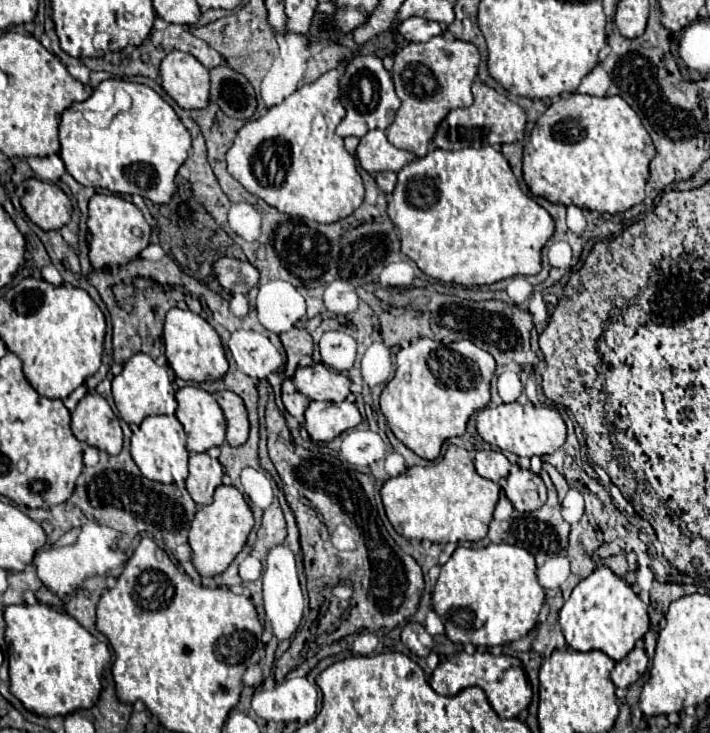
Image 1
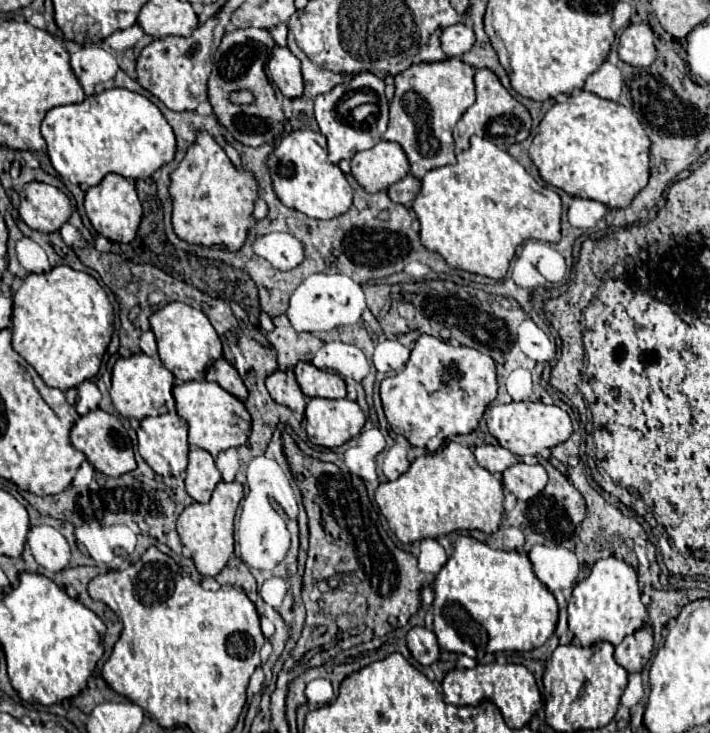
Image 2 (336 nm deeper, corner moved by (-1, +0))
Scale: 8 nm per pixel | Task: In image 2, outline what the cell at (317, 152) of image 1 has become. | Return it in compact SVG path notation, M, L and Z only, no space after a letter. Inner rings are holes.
M296 129L288 133L274 145L274 151L266 159L266 167L272 177L274 193L290 209L312 219L334 219L352 207L352 187L340 167L328 161L326 137L322 133L310 129Z

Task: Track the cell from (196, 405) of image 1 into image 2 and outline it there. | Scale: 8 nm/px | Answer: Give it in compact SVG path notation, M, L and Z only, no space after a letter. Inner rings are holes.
M186 381L176 383L172 389L172 395L176 399L176 411L182 419L186 419L190 427L190 445L206 449L212 457L216 457L220 451L226 451L230 447L240 447L248 439L250 429L242 429L240 421L250 421L246 407L242 401L226 393L218 383L208 381Z

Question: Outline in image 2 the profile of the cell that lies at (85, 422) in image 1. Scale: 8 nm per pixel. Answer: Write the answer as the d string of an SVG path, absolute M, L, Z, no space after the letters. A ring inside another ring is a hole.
M94 409L88 415L80 417L70 431L70 441L78 451L82 451L86 455L86 459L94 465L94 469L104 475L116 477L116 475L124 475L124 473L136 469L132 441L126 435L124 425L120 423L118 417L114 417L102 409Z

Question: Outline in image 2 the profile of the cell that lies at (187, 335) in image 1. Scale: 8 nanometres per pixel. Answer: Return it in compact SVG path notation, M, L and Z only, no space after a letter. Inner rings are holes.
M168 303L150 317L162 365L182 381L202 381L206 371L222 357L222 343L208 317L184 303Z

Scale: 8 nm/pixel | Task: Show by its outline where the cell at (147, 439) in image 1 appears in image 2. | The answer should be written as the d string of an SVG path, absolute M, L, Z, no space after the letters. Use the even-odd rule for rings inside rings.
M164 413L158 417L146 417L140 421L138 429L138 453L142 459L150 465L152 471L156 471L162 477L178 477L186 471L188 465L188 425L178 413Z

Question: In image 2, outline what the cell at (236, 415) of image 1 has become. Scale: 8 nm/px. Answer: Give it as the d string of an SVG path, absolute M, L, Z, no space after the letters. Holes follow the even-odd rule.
M218 359L206 373L206 381L214 381L218 383L222 389L226 389L230 395L234 395L240 401L246 401L248 391L238 375L238 371L226 361L226 359Z

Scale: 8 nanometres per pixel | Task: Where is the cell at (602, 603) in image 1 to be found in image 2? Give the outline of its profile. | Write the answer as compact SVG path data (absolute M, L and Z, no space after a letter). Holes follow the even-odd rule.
M616 557L598 559L590 575L574 587L568 601L568 627L582 647L590 647L598 641L608 641L616 647L626 635L638 631L646 623L646 619L648 609L640 601L636 571Z

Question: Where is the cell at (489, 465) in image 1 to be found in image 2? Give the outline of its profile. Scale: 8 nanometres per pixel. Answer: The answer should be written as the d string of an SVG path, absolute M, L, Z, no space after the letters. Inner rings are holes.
M480 445L474 449L474 455L480 463L480 467L488 469L490 473L502 473L504 469L512 467L518 459L508 449L494 447L494 445Z

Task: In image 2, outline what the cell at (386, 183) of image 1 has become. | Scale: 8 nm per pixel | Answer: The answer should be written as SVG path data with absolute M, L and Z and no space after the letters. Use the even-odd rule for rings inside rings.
M406 175L400 181L396 181L394 185L390 185L390 189L386 193L394 203L402 203L404 207L410 207L414 195L418 193L418 187L420 187L420 181L412 175Z

